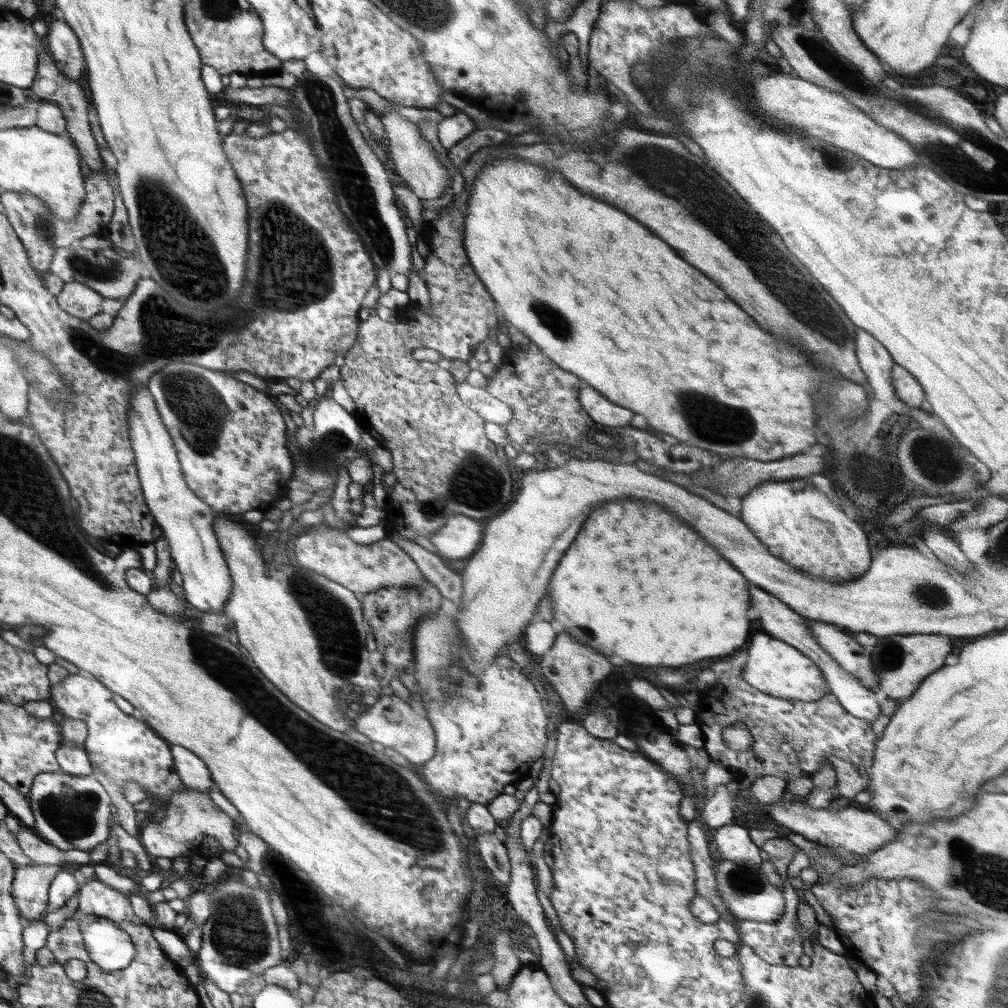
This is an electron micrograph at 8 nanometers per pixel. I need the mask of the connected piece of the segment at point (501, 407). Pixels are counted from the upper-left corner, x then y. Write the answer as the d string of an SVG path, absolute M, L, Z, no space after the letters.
M466 381L455 383L460 398L472 409L475 410L485 422L495 422L506 428L512 420L512 409L499 398L492 396L488 389L474 387Z

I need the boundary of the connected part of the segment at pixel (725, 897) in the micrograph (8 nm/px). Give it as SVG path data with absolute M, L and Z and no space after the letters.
M723 860L720 868L717 866L716 869L717 891L732 916L740 920L760 922L776 922L781 918L788 900L779 888L768 882L768 877L762 872L760 865L747 860Z

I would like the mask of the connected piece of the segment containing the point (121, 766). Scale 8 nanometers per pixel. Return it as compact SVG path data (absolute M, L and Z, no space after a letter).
M79 669L78 674L69 674L55 687L51 687L54 706L68 719L80 720L85 723L88 734L81 743L86 749L92 766L105 772L118 786L124 788L126 782L136 782L146 790L147 797L152 797L154 804L160 801L170 802L171 795L178 790L185 790L178 774L175 760L170 756L169 742L156 736L154 730L140 722L140 718L132 718L122 712L112 702L112 692L103 681L94 678L89 672Z

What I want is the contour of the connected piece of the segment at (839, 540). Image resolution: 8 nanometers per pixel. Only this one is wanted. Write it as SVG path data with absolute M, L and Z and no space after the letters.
M806 477L790 481L763 483L742 498L741 520L755 534L755 537L776 558L810 576L824 578L828 583L846 583L860 578L871 565L873 556L866 538L866 526L847 518L842 509L829 499L827 490L820 491L811 485Z

